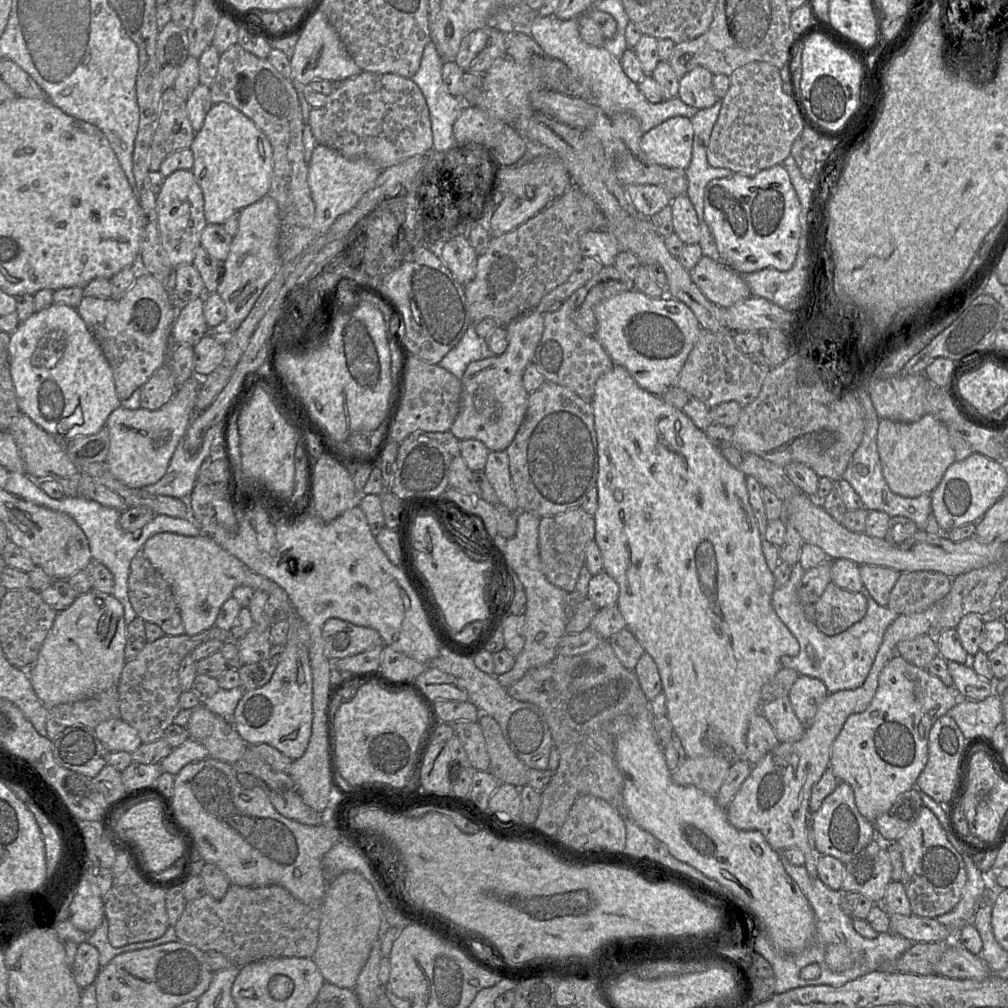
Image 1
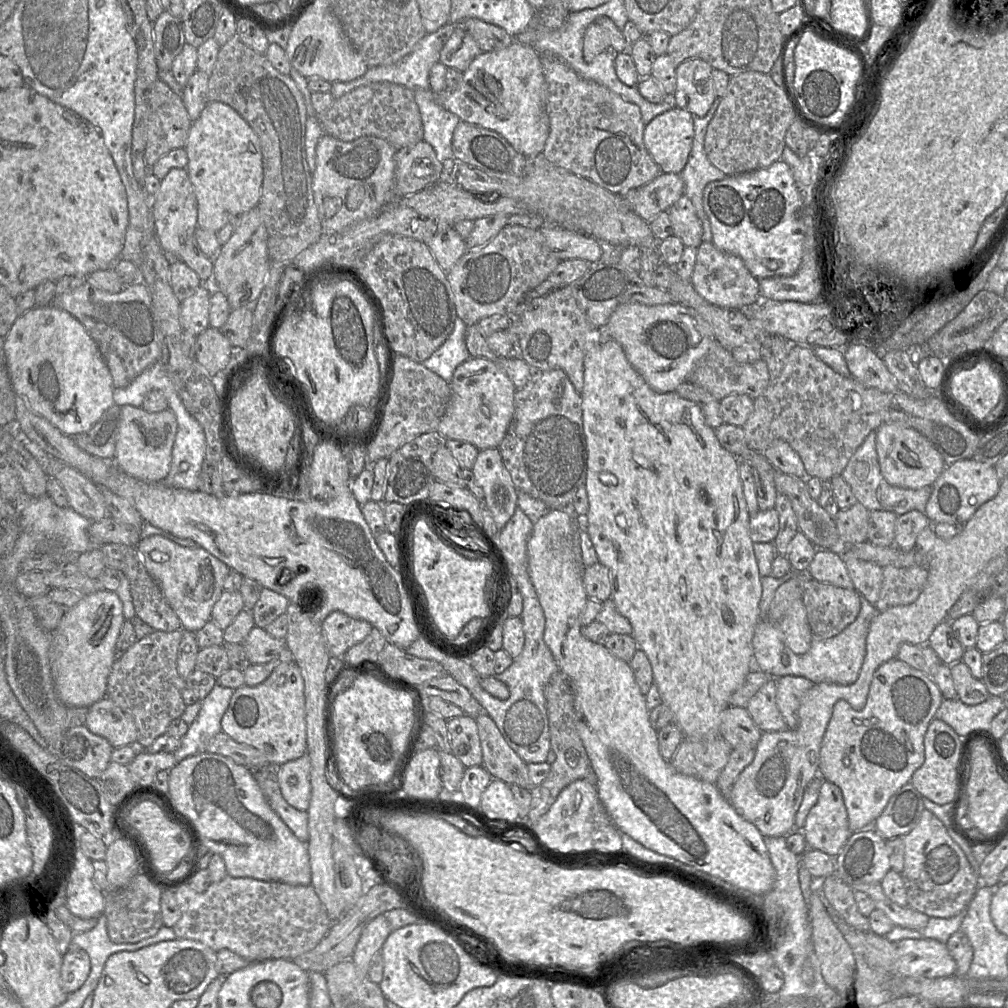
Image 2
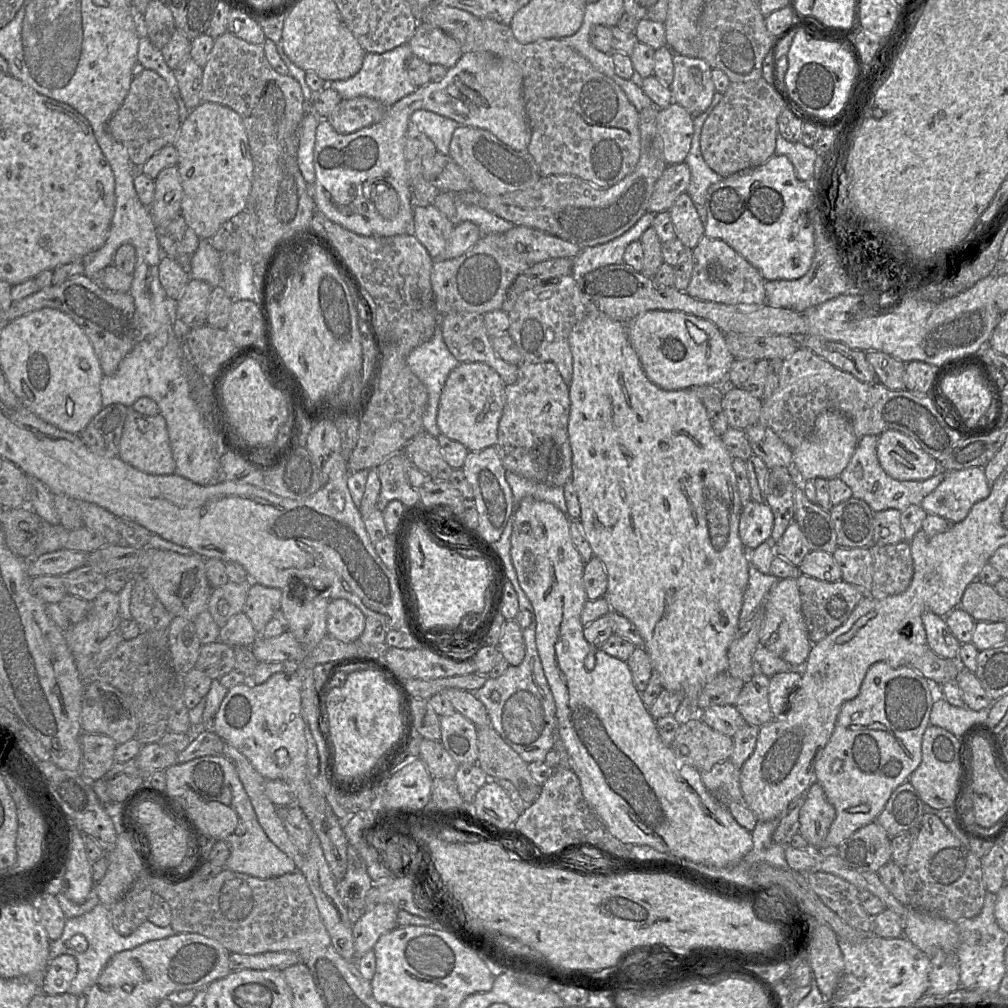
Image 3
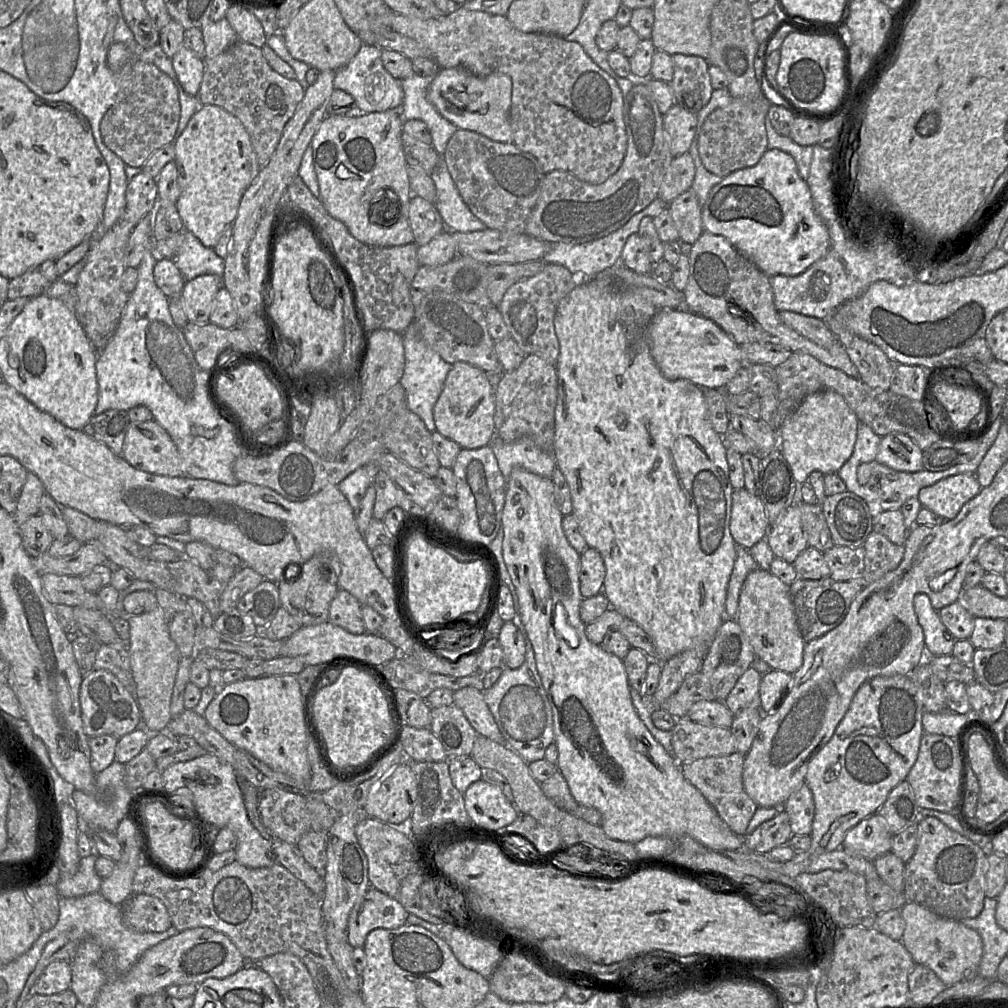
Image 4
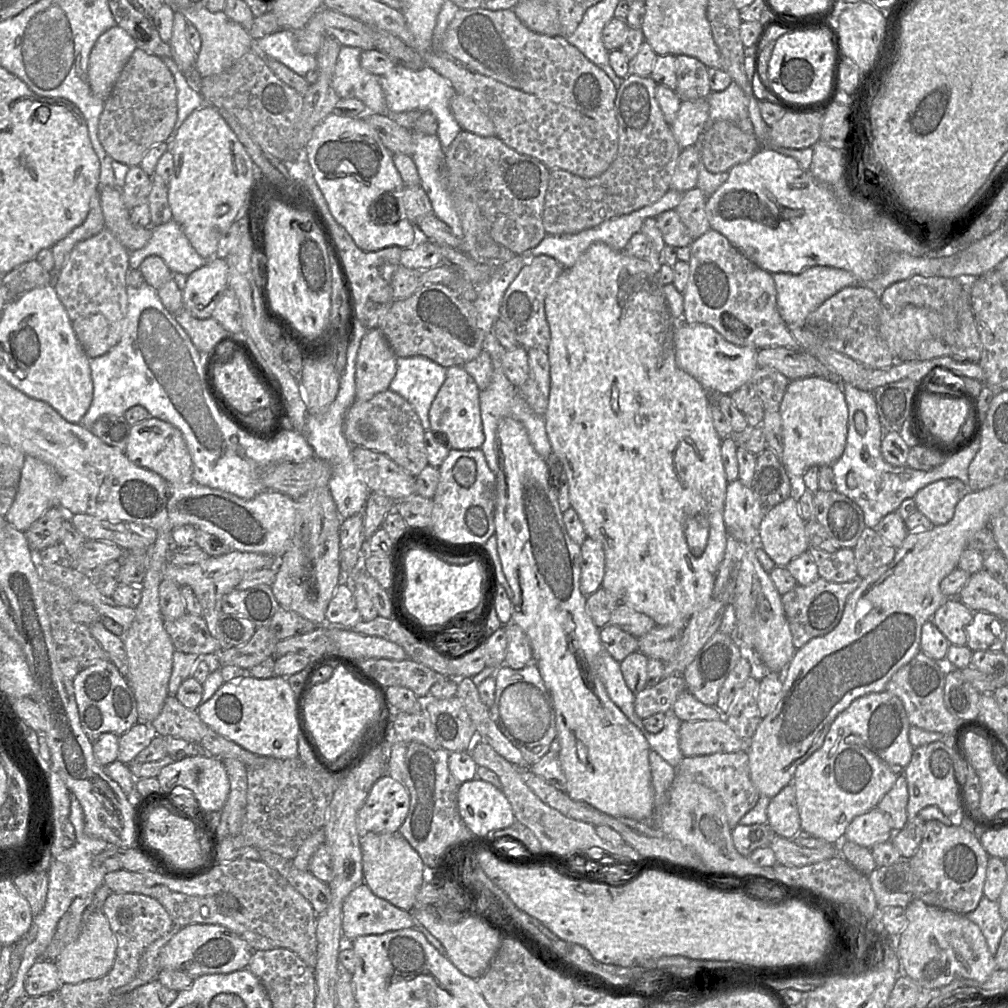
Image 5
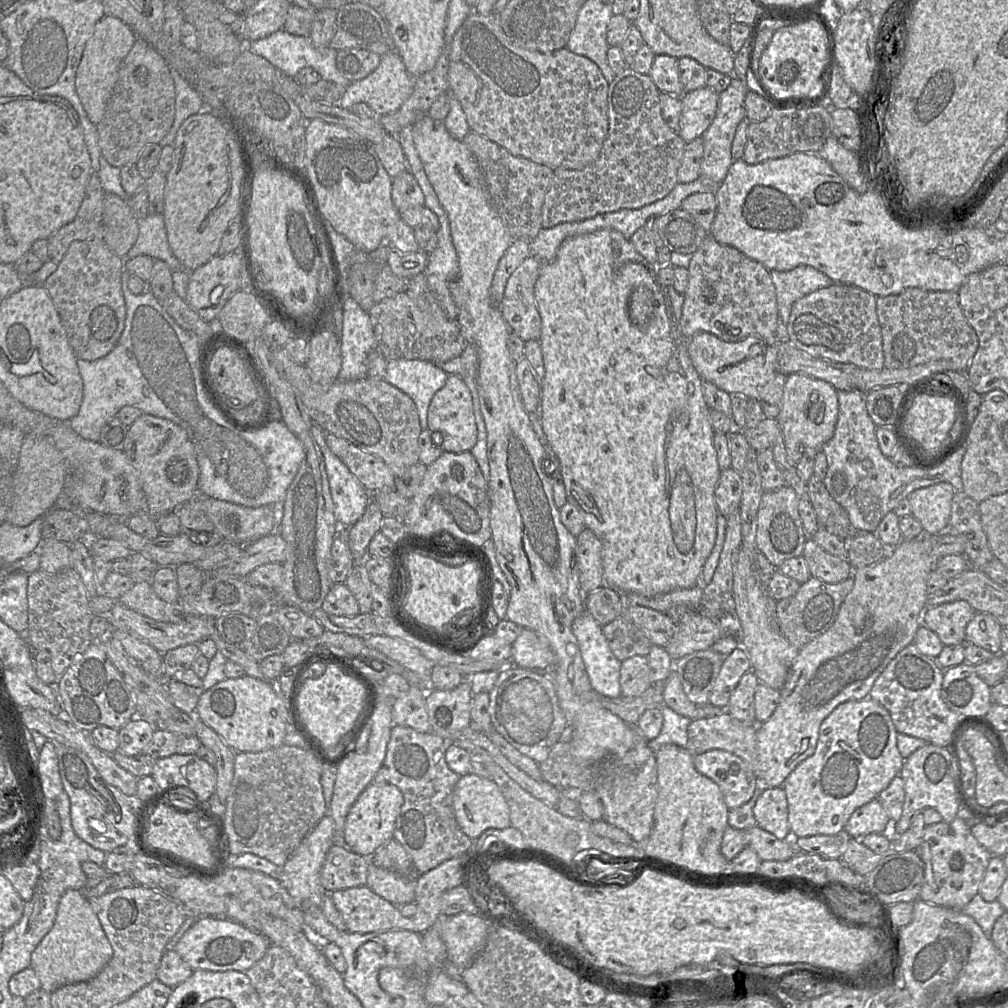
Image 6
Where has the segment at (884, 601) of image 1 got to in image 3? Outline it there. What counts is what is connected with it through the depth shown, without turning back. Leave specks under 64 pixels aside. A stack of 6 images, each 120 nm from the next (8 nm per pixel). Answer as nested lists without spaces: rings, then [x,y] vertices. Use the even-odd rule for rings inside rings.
[[[838,547],[832,556],[841,570],[842,580],[868,595],[873,580],[873,557],[870,548]]]

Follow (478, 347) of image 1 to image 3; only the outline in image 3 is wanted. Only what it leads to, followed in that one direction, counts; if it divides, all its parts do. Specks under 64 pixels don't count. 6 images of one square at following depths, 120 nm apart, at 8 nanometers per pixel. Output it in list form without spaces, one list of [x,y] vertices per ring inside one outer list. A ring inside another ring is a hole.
[[[439,320],[433,337],[414,348],[406,357],[406,364],[426,387],[428,401],[422,417],[423,429],[437,438],[440,434],[436,423],[439,398],[449,373],[460,364],[445,345]]]

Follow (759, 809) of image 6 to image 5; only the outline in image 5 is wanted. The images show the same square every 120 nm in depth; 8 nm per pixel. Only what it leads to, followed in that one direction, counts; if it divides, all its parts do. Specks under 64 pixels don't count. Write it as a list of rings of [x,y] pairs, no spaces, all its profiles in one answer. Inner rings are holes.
[[[792,783],[770,799],[767,817],[767,824],[778,836],[792,840],[801,831],[796,792]]]

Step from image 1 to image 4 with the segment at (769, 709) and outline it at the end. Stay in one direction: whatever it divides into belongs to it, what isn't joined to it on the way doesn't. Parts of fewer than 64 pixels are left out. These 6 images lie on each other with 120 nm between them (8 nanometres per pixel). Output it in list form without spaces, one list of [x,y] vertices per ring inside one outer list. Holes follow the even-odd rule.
[[[752,666],[737,680],[724,700],[725,705],[735,715],[746,707],[760,708],[759,688],[762,675]]]

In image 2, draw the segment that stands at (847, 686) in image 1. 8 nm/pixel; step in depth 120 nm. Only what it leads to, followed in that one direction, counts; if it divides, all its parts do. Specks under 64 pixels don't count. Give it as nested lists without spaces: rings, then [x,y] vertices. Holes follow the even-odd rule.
[[[861,596],[861,609],[856,620],[838,635],[828,639],[813,639],[810,649],[802,655],[794,654],[784,643],[784,634],[778,621],[760,620],[752,639],[755,668],[777,679],[784,676],[799,676],[815,683],[854,683],[866,654],[866,638],[871,620],[878,615],[876,607]]]

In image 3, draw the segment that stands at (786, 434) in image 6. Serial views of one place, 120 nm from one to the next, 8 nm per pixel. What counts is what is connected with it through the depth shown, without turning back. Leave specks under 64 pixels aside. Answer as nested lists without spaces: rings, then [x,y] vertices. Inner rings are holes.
[[[833,410],[822,412],[817,416],[813,431],[808,438],[792,450],[792,469],[797,479],[809,481],[816,478],[829,480],[839,477],[851,460],[858,441],[852,423],[845,415]]]

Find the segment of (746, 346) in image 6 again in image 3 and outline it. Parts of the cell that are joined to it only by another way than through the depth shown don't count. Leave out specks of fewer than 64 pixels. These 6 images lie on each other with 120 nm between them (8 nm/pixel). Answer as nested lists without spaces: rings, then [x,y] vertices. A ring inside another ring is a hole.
[[[651,310],[626,323],[628,340],[648,379],[663,390],[690,389],[703,385],[721,386],[735,361],[726,345],[725,334],[711,321],[681,311]]]

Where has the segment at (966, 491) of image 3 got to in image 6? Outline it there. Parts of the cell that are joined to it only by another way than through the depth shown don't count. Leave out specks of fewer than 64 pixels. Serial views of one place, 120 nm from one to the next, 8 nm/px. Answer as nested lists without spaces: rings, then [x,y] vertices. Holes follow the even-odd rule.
[[[941,482],[917,489],[907,497],[911,515],[921,523],[924,535],[935,535],[947,529],[955,492],[950,483]]]

